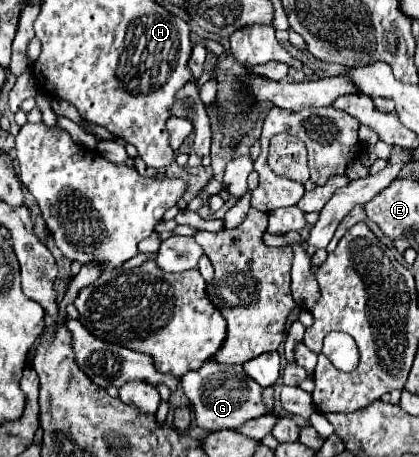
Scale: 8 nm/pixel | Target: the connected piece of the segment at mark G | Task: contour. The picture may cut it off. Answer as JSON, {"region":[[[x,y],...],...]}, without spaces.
{"region":[[[209,359],[201,369],[185,373],[181,387],[193,405],[197,427],[205,431],[237,429],[243,423],[267,413],[267,407],[261,399],[263,389],[239,365],[225,365]]]}

